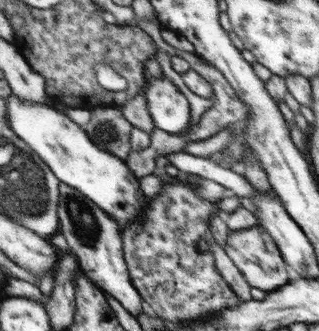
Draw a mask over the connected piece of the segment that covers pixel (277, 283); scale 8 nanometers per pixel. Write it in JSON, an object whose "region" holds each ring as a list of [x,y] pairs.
{"region":[[[261,225],[231,231],[227,236],[224,250],[244,275],[245,281],[249,283],[250,287],[257,287],[257,289],[262,289],[268,293],[281,289],[294,277],[278,244]]]}

